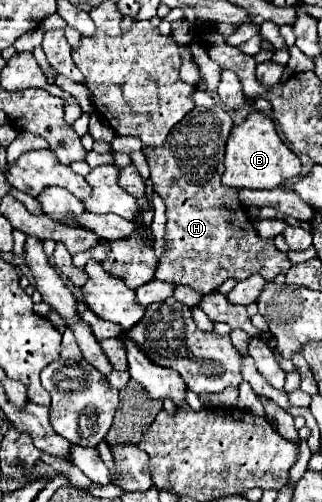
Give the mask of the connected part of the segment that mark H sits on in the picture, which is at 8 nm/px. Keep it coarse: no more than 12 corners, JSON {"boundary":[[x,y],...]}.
{"boundary":[[196,106],[146,148],[158,280],[272,282],[290,258],[220,182],[232,118]]}

